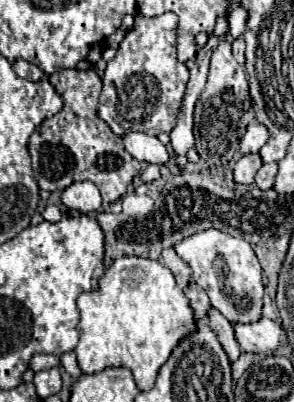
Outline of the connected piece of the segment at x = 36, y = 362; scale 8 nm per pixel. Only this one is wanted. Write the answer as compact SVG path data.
M36 354L30 360L30 370L34 370L34 372L48 370L48 368L54 368L54 366L60 366L60 358L52 356L52 354Z

